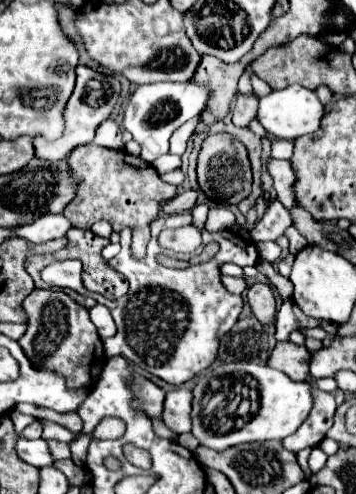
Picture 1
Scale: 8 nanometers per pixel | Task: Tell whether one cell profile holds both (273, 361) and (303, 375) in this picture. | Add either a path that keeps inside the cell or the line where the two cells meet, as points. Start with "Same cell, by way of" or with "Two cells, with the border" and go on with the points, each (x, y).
Same cell, by way of (289, 362)

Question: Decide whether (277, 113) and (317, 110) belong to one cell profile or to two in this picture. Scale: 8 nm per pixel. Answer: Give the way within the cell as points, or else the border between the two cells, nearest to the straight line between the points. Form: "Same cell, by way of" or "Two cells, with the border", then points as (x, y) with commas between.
Same cell, by way of (297, 110)

